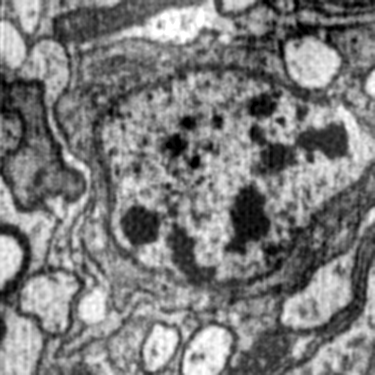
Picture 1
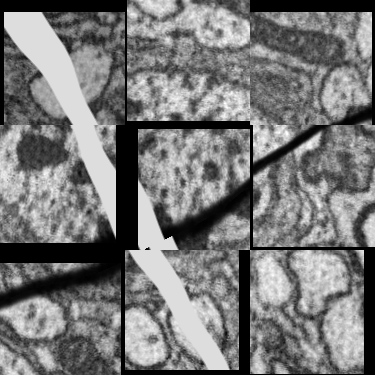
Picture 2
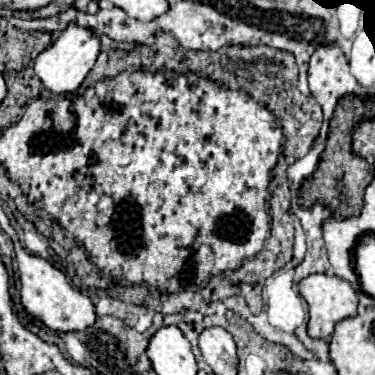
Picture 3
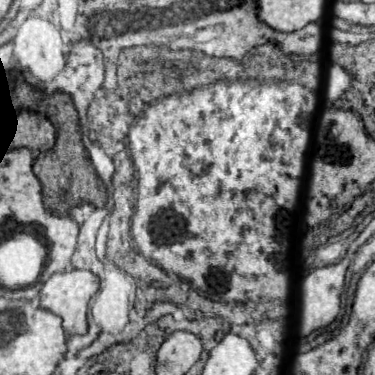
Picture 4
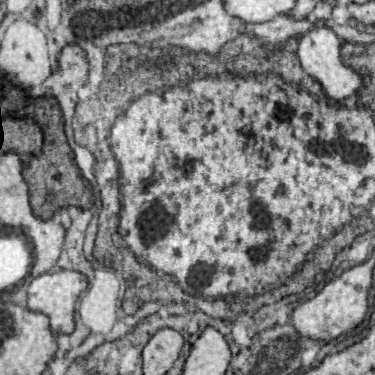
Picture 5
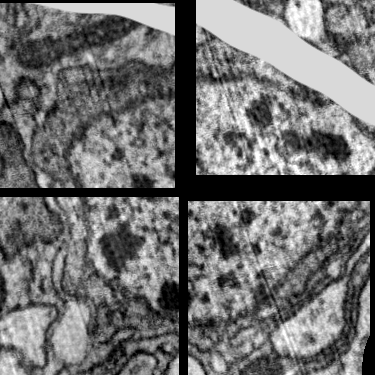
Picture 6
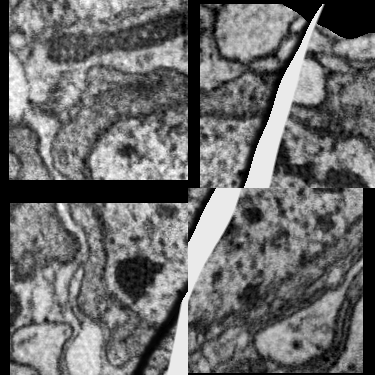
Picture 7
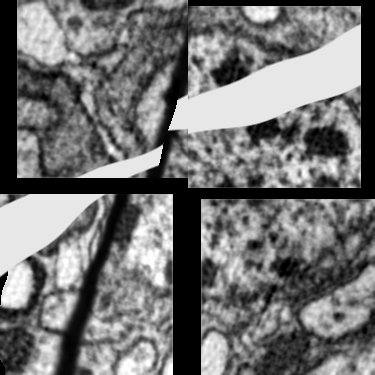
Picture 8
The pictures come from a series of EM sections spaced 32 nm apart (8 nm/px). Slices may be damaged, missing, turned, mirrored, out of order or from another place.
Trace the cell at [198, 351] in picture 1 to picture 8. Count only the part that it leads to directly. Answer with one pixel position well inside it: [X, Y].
[210, 363]

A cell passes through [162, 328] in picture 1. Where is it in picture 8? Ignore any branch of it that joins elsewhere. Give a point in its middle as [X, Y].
[143, 358]

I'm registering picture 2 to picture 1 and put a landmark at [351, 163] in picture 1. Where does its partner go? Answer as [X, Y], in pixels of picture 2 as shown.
[11, 177]

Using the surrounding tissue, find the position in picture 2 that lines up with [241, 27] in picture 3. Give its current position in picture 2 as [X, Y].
[258, 45]

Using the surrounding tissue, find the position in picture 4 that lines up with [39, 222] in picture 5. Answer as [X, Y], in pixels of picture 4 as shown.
[52, 224]

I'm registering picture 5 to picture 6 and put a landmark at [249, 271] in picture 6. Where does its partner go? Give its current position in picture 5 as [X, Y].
[278, 243]

